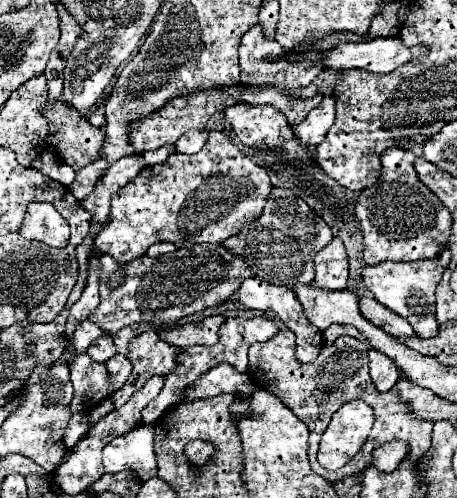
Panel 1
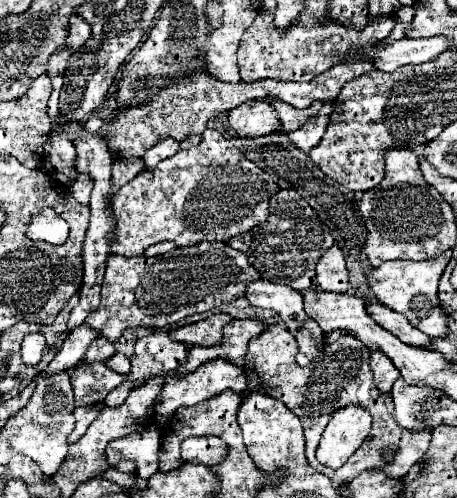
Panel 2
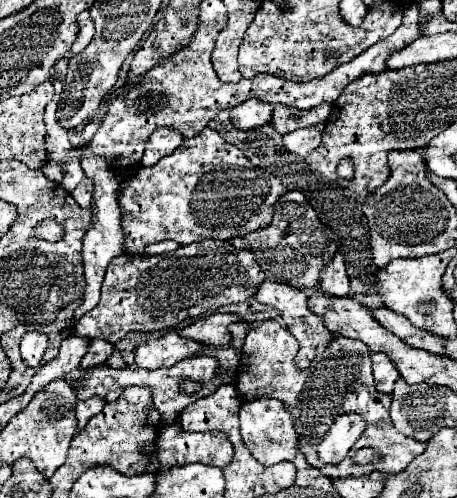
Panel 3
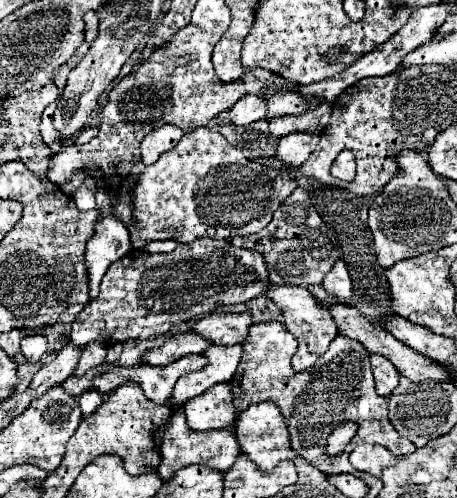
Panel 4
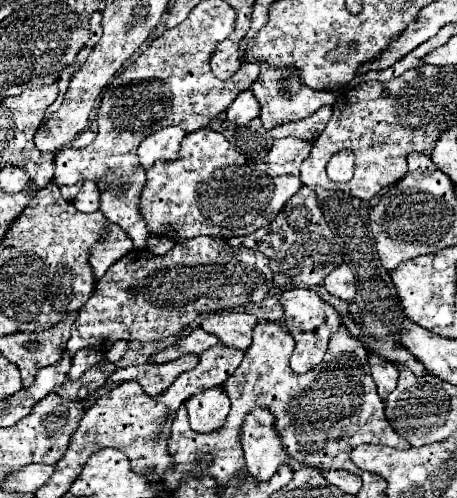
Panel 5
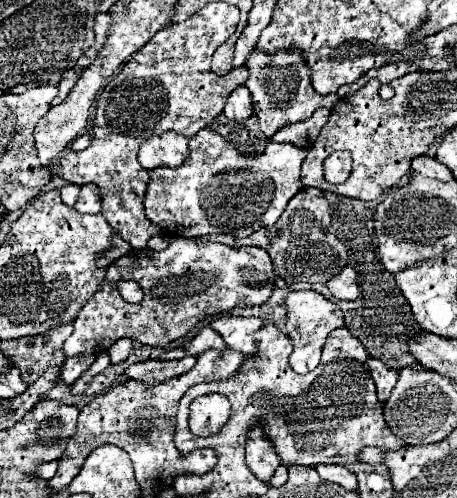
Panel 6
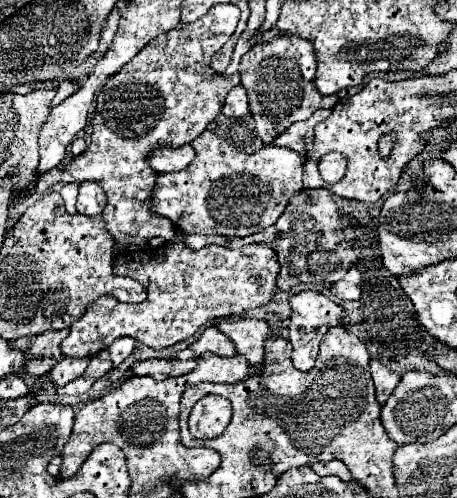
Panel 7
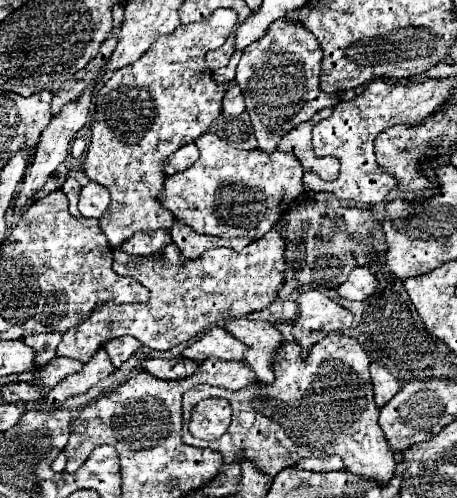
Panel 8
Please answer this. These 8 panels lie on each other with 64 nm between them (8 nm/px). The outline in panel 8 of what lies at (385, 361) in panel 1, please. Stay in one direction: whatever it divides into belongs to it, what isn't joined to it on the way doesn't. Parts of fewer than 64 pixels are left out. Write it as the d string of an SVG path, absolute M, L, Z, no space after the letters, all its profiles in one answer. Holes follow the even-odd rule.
M370 364L370 374L374 386L374 402L378 408L382 408L388 400L392 400L392 396L396 396L400 386L396 384L396 378L378 364Z

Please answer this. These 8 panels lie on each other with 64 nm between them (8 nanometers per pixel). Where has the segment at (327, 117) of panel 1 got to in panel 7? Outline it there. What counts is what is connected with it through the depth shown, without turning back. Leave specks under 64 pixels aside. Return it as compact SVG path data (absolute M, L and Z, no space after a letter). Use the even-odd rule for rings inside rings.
M204 130L194 142L196 158L188 168L172 174L158 174L158 182L152 196L152 206L156 214L162 214L172 220L172 224L188 234L218 234L218 236L250 236L266 230L276 224L280 214L284 212L290 198L302 192L302 172L304 158L292 152L290 148L262 146L256 152L242 152L228 144L224 138L214 134L212 130Z

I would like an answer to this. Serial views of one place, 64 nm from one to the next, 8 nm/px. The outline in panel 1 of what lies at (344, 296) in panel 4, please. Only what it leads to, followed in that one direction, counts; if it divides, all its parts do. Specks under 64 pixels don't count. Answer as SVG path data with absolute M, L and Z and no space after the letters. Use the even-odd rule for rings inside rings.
M334 238L326 248L322 248L316 258L316 278L314 284L324 290L344 290L348 282L348 258L342 242Z

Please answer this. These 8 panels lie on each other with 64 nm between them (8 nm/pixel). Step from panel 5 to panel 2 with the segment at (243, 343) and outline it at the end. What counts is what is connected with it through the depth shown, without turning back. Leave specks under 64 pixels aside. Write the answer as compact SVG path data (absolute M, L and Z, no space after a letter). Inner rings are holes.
M216 314L210 316L206 320L200 320L196 324L188 324L182 328L176 328L174 332L170 332L172 338L184 342L184 344L198 344L198 346L216 346L224 340L222 328L232 320L232 316L228 314Z

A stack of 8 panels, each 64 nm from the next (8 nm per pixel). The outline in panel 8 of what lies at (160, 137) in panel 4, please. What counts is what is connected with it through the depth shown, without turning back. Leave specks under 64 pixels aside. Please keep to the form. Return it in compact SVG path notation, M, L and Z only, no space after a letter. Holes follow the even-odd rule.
M194 142L184 144L182 148L178 148L178 150L172 154L170 162L166 164L166 174L172 176L172 174L176 174L176 172L184 172L186 168L190 168L190 166L194 164L196 158L198 158L198 148L196 148L196 144L194 144Z

